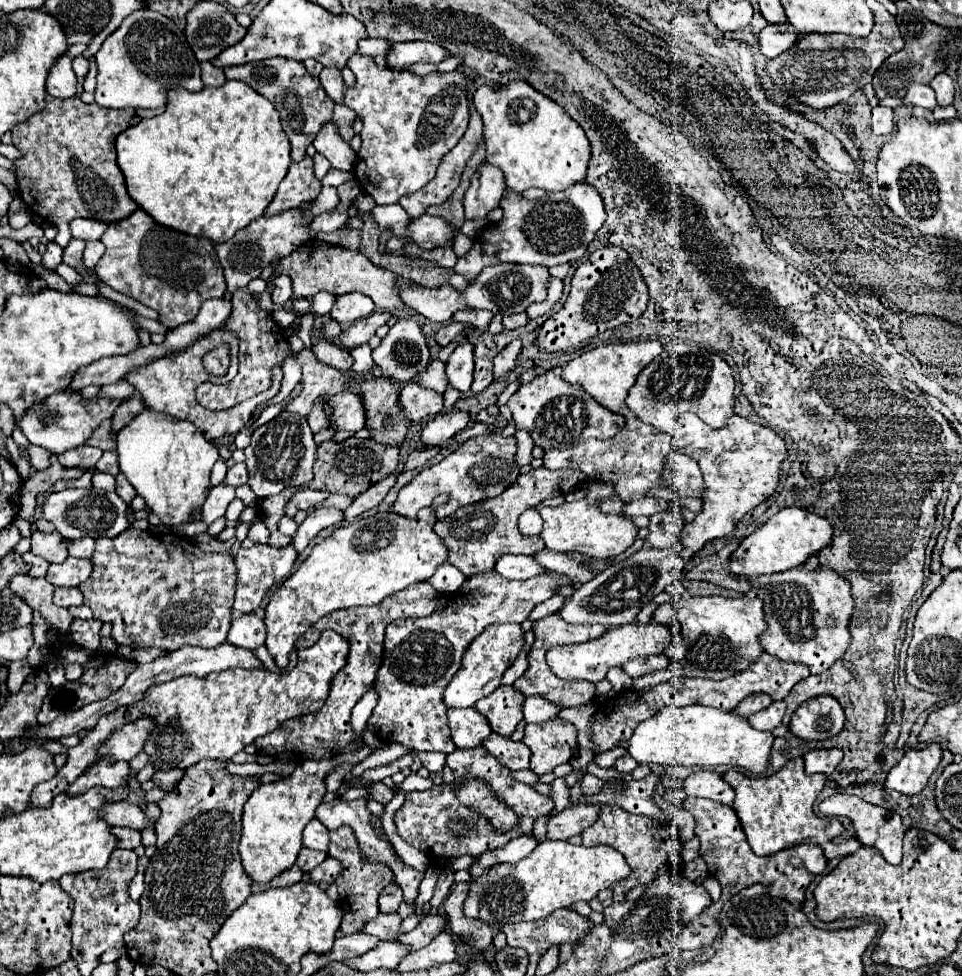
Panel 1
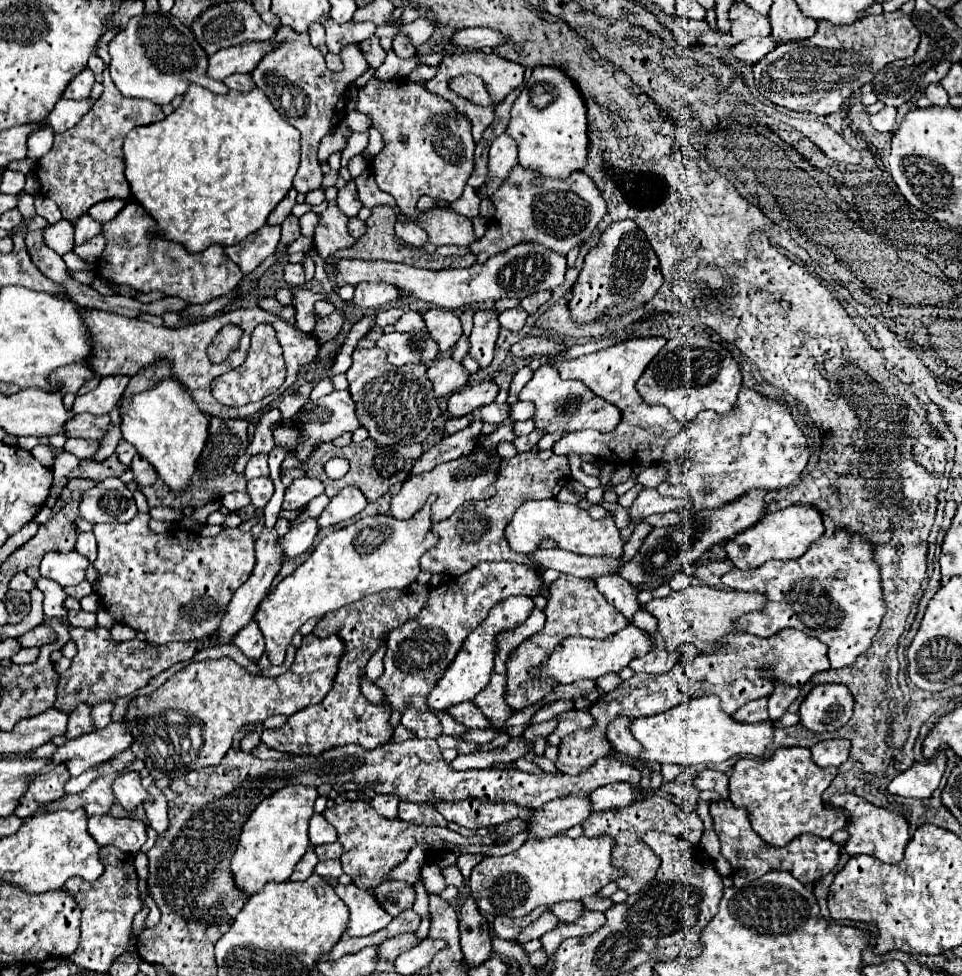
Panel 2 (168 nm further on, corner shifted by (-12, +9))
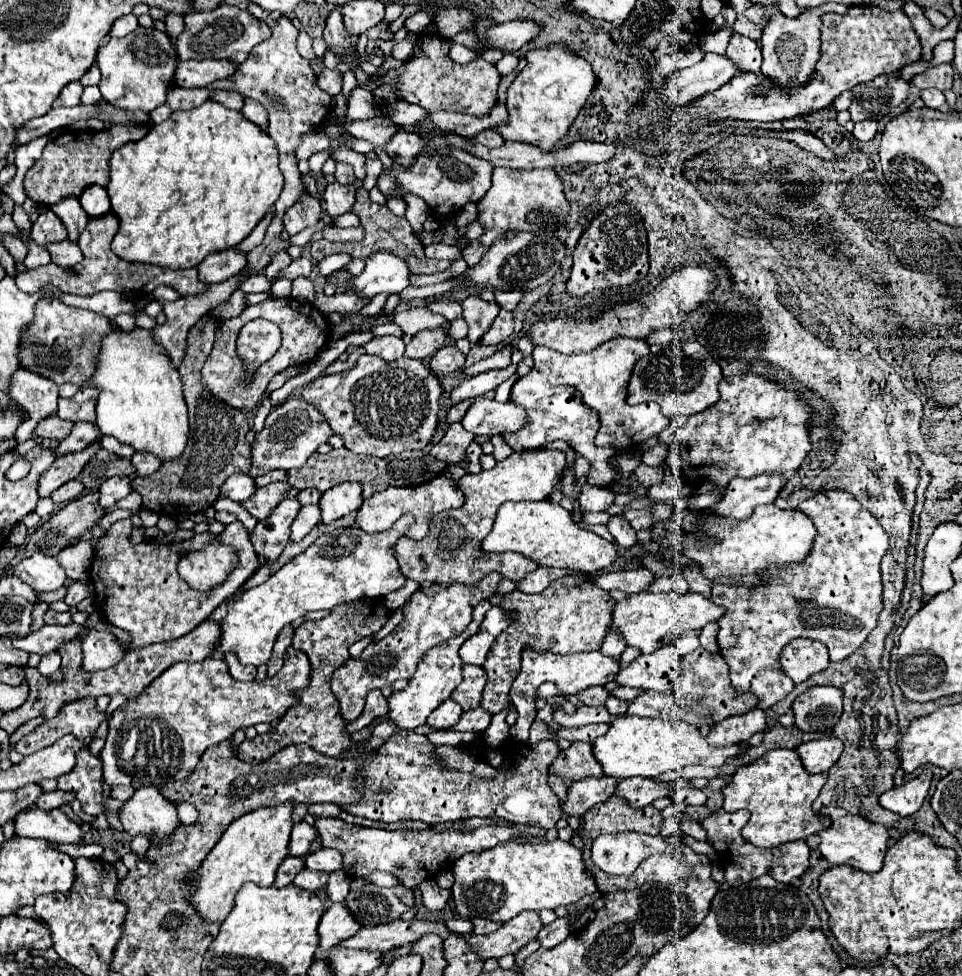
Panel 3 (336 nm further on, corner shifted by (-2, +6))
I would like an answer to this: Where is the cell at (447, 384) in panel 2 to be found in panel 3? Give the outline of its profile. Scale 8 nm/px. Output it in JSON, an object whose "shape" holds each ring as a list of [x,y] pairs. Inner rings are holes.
{"shape":[[[445,345],[443,349],[439,349],[433,357],[431,357],[431,373],[437,375],[437,377],[443,377],[443,375],[453,375],[453,373],[459,373],[463,369],[463,363],[465,363],[465,357],[463,353],[457,349],[457,347],[449,347]]]}

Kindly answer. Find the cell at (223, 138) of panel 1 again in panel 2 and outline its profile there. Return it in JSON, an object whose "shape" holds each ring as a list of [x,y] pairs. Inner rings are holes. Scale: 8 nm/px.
{"shape":[[[191,84],[173,114],[127,134],[123,144],[125,178],[131,186],[131,198],[141,202],[157,224],[153,234],[179,242],[189,254],[199,254],[211,244],[239,244],[267,222],[271,210],[293,186],[293,174],[299,168],[299,146],[299,130],[279,116],[259,88],[251,92],[231,90],[221,96]]]}

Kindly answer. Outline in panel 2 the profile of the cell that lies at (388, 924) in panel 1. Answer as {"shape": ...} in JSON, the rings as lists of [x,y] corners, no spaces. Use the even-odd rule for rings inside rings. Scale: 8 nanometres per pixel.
{"shape":[[[337,884],[335,892],[349,908],[349,922],[345,928],[347,936],[367,936],[391,922],[391,916],[379,906],[379,902],[369,892],[359,890],[355,884]]]}

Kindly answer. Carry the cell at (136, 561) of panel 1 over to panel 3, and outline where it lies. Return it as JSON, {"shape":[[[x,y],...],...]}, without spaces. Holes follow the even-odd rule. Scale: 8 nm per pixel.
{"shape":[[[121,519],[109,527],[109,531],[97,539],[95,559],[91,565],[91,583],[97,593],[97,607],[105,615],[105,619],[113,627],[121,627],[131,633],[131,647],[145,647],[157,641],[169,641],[187,635],[201,621],[205,621],[223,601],[235,595],[241,585],[255,573],[259,561],[253,553],[253,545],[249,541],[249,531],[241,521],[233,521],[223,533],[199,533],[191,541],[175,541],[169,545],[143,541],[139,545],[131,543],[131,519]],[[211,543],[229,545],[235,549],[239,561],[227,575],[225,583],[213,587],[207,593],[191,589],[179,575],[177,565],[181,561],[183,549],[207,547]]]}

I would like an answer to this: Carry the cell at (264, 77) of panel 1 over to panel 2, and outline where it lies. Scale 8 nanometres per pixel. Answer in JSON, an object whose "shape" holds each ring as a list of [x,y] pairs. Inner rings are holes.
{"shape":[[[281,26],[275,34],[279,50],[263,56],[259,66],[251,72],[257,88],[265,92],[275,110],[301,132],[301,166],[295,174],[293,188],[299,194],[307,194],[321,186],[321,168],[317,162],[317,148],[321,138],[331,132],[337,122],[345,116],[345,90],[351,86],[343,78],[343,72],[335,74],[325,66],[323,54],[311,46],[309,34],[295,34]]]}

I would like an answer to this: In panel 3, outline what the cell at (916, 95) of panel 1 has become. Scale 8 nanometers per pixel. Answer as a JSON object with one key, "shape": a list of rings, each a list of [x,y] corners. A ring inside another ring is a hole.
{"shape":[[[923,89],[923,91],[921,91],[921,99],[923,99],[925,107],[945,109],[945,97],[943,97],[943,93],[937,91],[937,89]]]}

